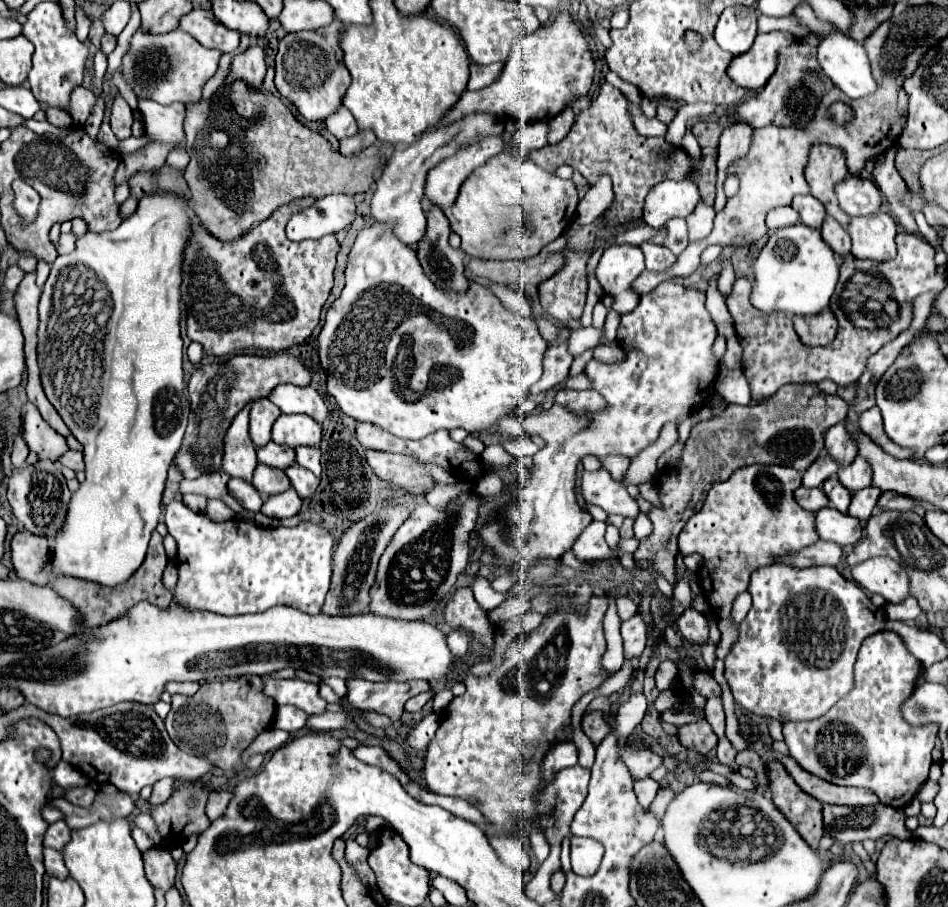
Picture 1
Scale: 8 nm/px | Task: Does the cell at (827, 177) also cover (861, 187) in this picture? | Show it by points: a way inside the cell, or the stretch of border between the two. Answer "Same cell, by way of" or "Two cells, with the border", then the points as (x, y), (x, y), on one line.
Two cells, with the border (849, 173), (844, 180), (836, 184), (834, 192), (836, 193), (840, 208), (851, 217)

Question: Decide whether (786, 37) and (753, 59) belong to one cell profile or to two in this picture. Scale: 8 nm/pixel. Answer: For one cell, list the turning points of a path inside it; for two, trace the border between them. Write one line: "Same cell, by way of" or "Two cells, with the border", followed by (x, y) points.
Same cell, by way of (765, 41)

